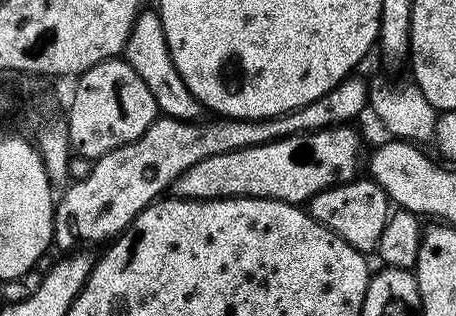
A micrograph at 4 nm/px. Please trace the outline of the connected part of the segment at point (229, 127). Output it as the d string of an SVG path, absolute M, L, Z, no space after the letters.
M351 74L346 76L339 82L336 87L332 90L328 90L327 92L322 92L321 94L315 95L314 99L310 101L308 104L301 104L299 108L294 108L290 112L283 112L281 116L269 116L266 120L241 120L240 118L236 118L235 116L224 116L221 118L210 118L214 120L210 120L207 124L202 124L203 122L191 122L188 120L177 120L176 118L172 118L171 116L162 116L161 118L154 120L152 122L152 126L148 126L148 130L144 130L144 134L140 138L136 138L136 142L132 142L131 144L125 144L124 146L120 146L116 150L112 150L108 154L104 154L98 160L93 161L89 165L90 173L87 176L82 176L73 181L57 197L56 207L54 210L54 238L52 241L53 247L58 248L66 248L62 250L74 250L79 246L90 246L86 244L102 244L105 245L107 242L113 241L115 237L119 234L126 231L127 228L130 227L130 223L135 220L136 217L142 213L149 204L153 204L155 200L159 199L163 195L162 192L169 189L174 183L178 181L180 178L180 174L184 174L184 170L188 170L188 166L196 166L196 162L200 162L204 158L208 158L212 154L224 154L225 152L231 152L232 150L244 150L248 146L260 146L264 142L272 142L273 140L283 140L286 136L295 136L296 134L300 134L301 132L315 132L316 130L320 130L321 128L337 128L339 124L350 124L354 122L354 119L357 118L358 115L363 111L364 113L367 111L368 105L370 103L370 84L368 80L365 80L364 77L358 76L359 74Z

